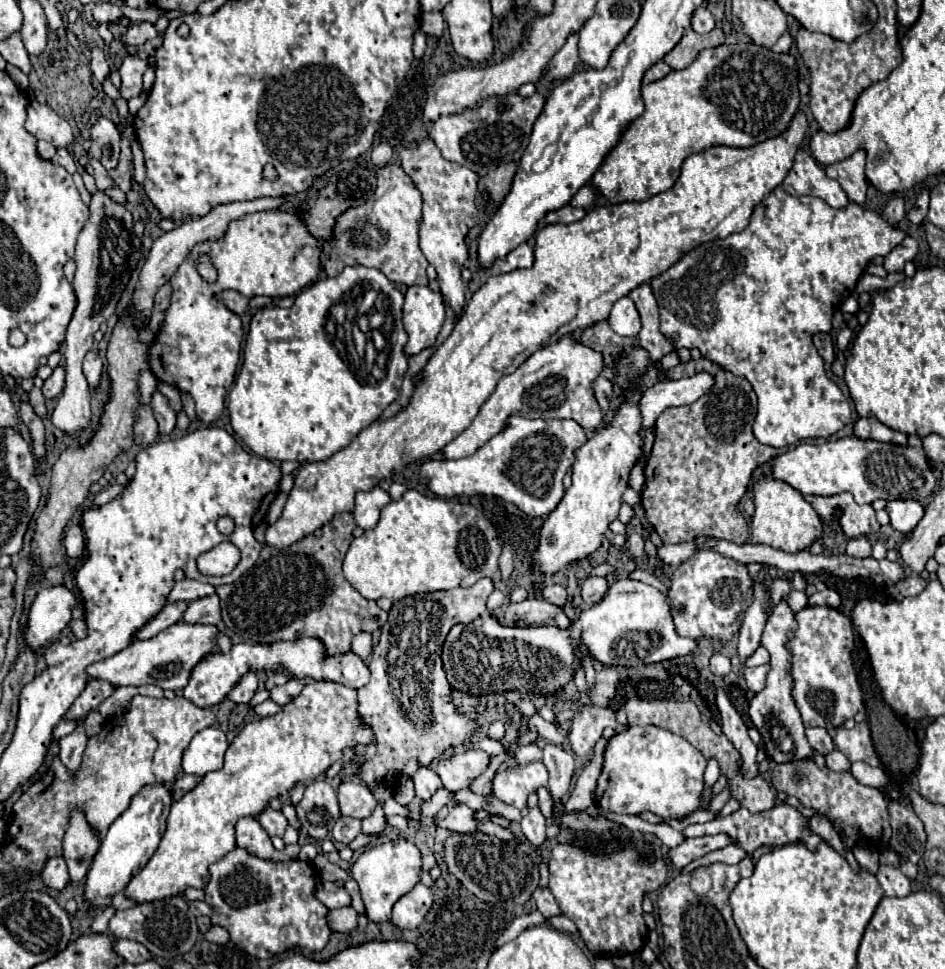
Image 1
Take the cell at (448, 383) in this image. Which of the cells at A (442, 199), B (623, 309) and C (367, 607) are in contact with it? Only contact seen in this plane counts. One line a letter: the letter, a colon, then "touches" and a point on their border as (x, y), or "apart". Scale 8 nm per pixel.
A: touches (463, 309)
B: touches (613, 303)
C: touches (290, 544)

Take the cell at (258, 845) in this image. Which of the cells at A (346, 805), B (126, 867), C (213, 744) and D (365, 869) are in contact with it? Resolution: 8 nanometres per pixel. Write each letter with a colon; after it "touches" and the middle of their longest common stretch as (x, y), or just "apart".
A: apart
B: apart
C: apart
D: apart

